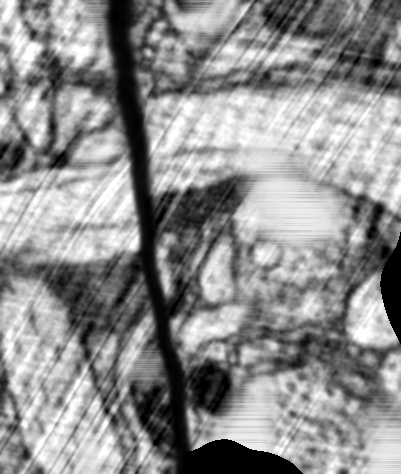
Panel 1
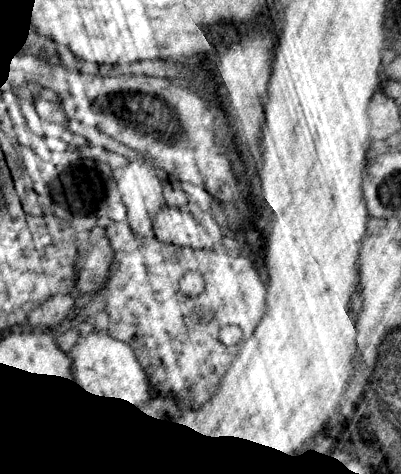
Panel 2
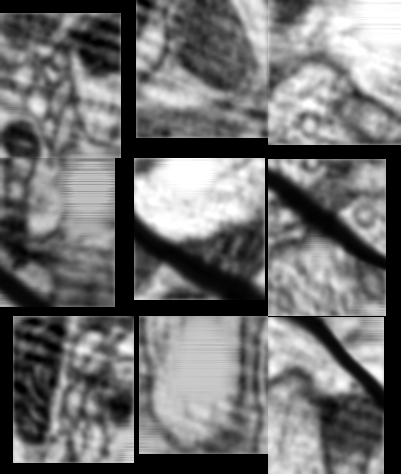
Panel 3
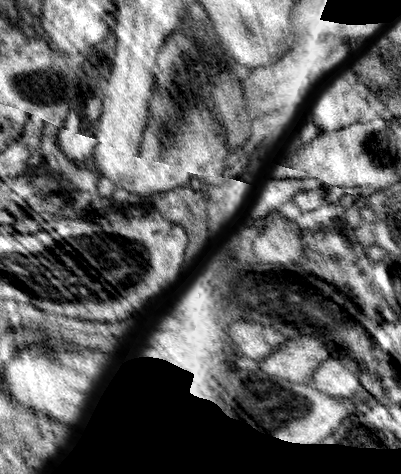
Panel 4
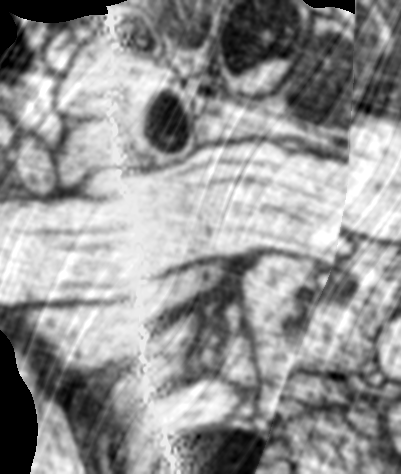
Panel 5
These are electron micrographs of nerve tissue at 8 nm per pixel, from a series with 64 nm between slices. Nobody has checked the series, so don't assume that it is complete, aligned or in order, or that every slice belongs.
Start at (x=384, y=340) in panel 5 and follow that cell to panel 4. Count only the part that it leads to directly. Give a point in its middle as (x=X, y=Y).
(x=77, y=18)

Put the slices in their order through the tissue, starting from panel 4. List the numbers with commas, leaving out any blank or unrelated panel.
4, 3, 1, 2, 5

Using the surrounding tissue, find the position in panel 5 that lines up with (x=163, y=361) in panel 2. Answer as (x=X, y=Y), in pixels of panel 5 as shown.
(x=378, y=303)

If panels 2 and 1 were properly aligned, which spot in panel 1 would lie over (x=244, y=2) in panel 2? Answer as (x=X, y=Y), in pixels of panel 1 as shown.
(x=37, y=314)

